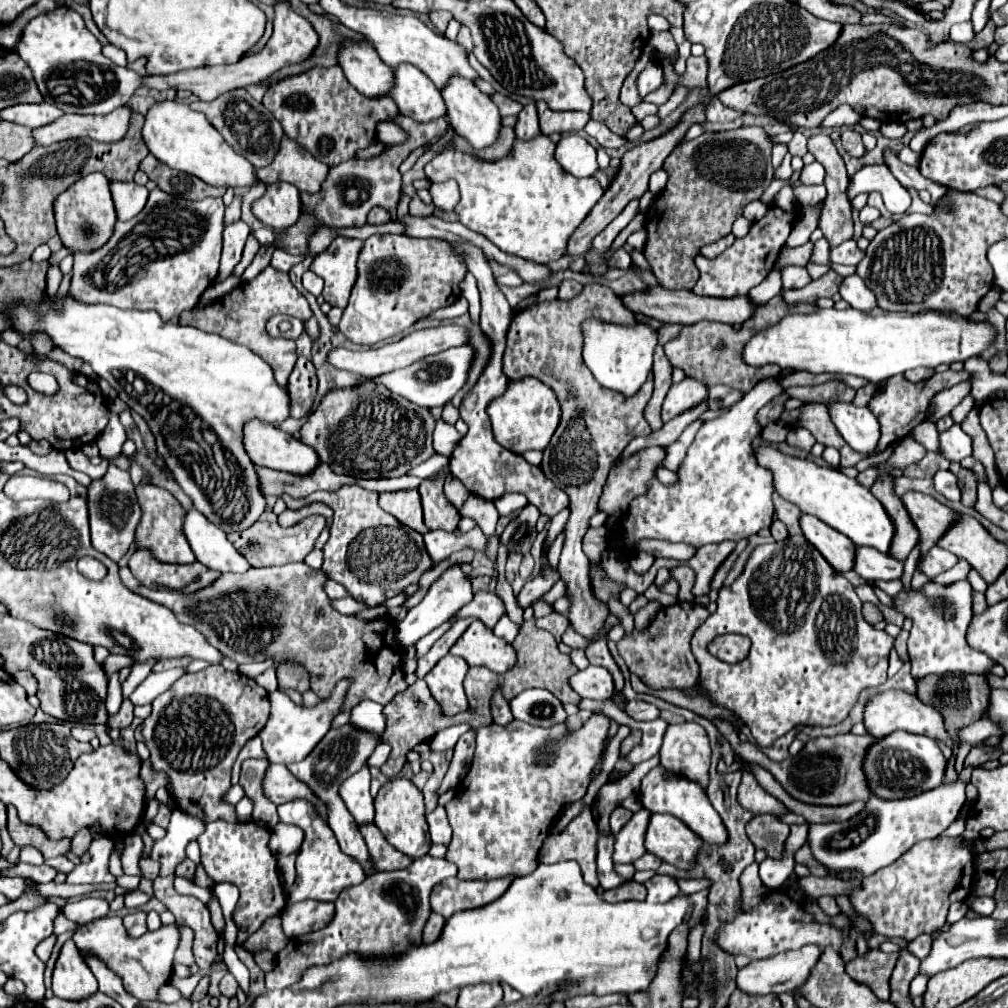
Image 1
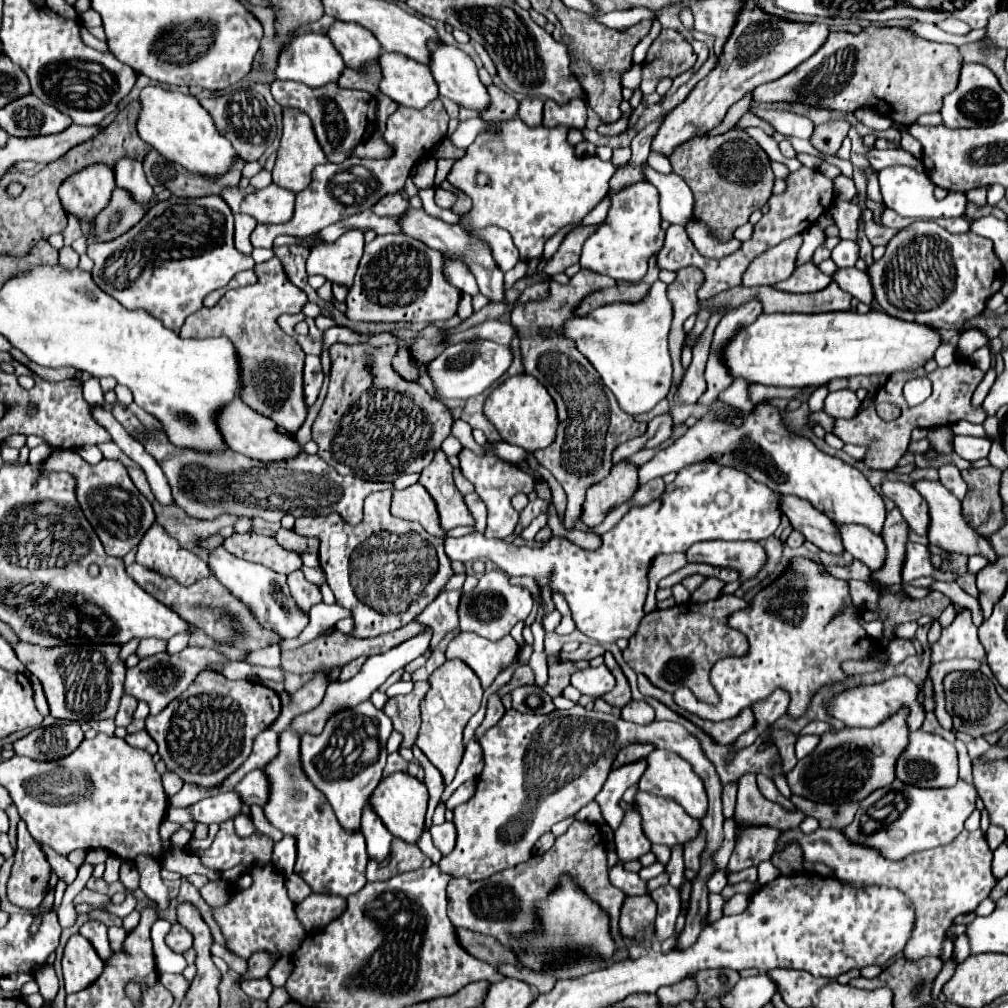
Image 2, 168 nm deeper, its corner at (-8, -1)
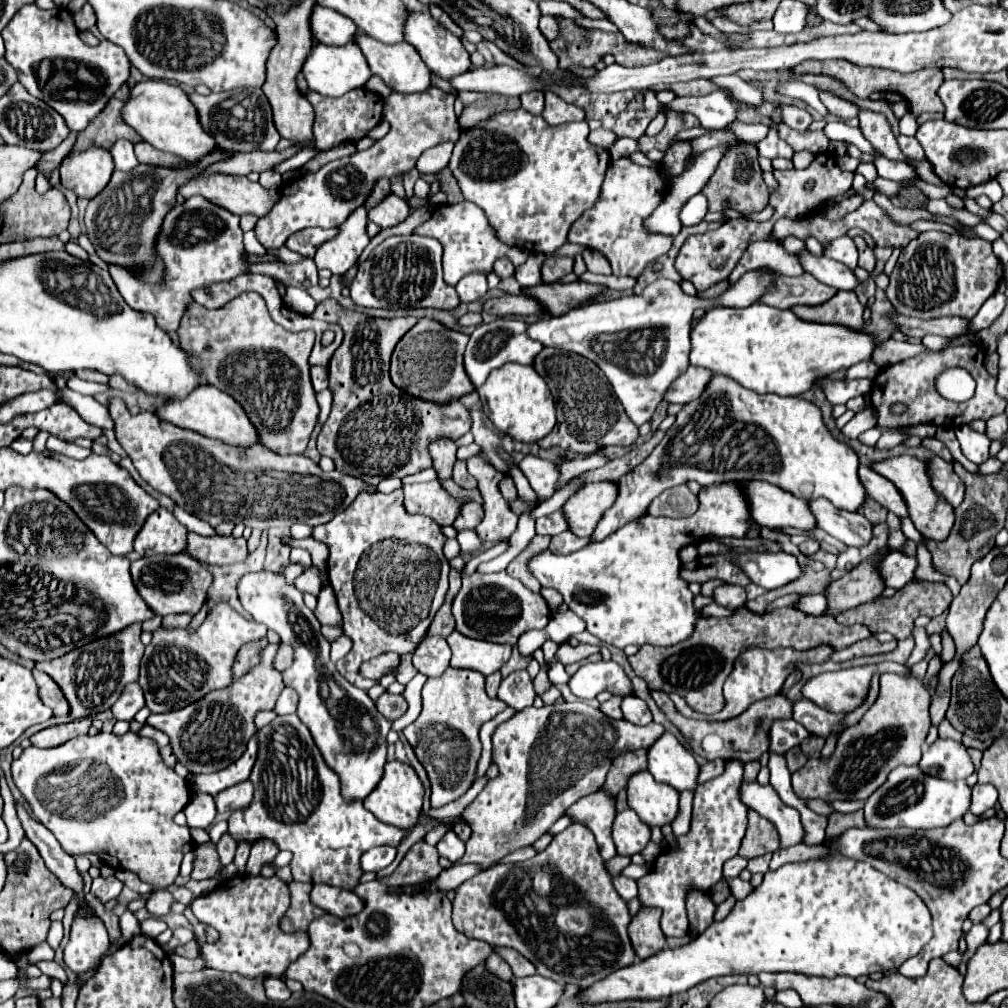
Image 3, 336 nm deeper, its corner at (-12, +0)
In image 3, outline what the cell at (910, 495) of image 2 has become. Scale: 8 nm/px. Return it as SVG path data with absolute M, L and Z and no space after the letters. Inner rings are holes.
M859 466L859 480L863 482L863 488L867 490L867 496L871 500L877 500L881 506L885 506L889 512L897 516L907 516L907 506L903 498L899 496L899 490L883 476L873 472L869 466Z

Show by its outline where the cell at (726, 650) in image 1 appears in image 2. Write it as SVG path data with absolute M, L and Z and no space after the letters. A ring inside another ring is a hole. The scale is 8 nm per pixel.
M725 595L707 603L687 601L665 611L651 611L643 617L643 623L639 623L639 631L629 639L623 657L635 673L647 675L655 687L669 693L679 687L689 687L699 699L715 703L717 693L709 683L709 669L723 657L743 657L749 651L747 637L727 627L727 617L745 607L745 599Z

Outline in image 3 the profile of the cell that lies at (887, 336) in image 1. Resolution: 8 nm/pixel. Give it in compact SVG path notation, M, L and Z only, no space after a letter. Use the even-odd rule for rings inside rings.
M753 304L745 310L709 310L693 326L691 342L689 362L693 366L729 376L759 394L781 396L799 396L811 390L819 376L829 376L861 360L871 360L877 348L869 334L845 326L803 322L791 310L775 310L767 304Z

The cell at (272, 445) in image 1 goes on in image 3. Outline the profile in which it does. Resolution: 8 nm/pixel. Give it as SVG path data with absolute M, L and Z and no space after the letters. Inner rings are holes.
M201 384L199 388L193 390L193 394L187 394L187 398L165 400L165 404L157 408L155 414L157 418L177 424L179 428L189 428L199 434L205 434L207 438L217 438L233 446L251 446L257 440L257 430L249 422L243 408L229 394L223 394L211 384Z

